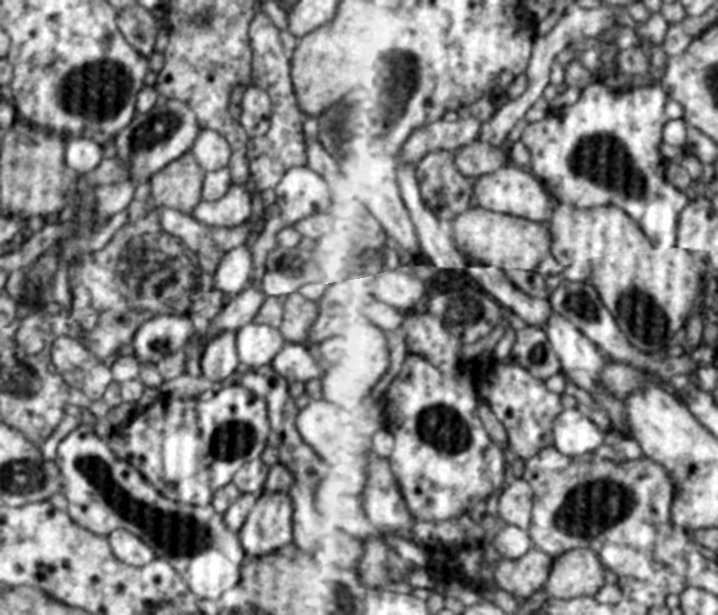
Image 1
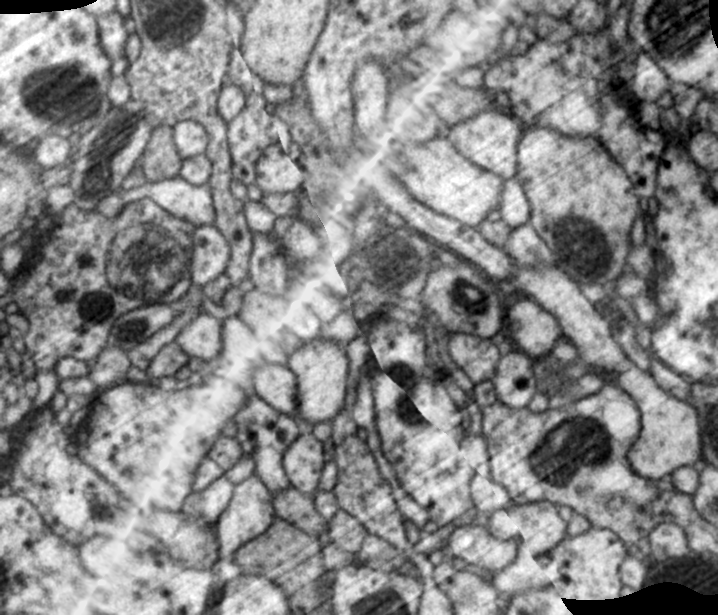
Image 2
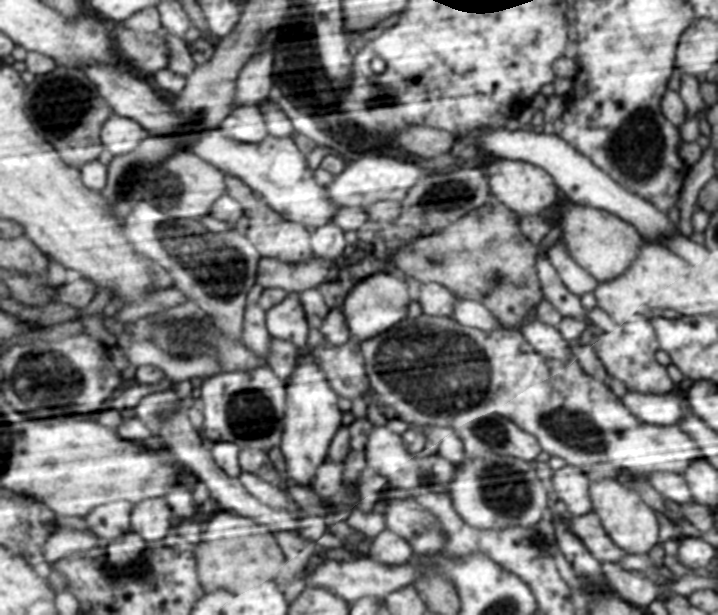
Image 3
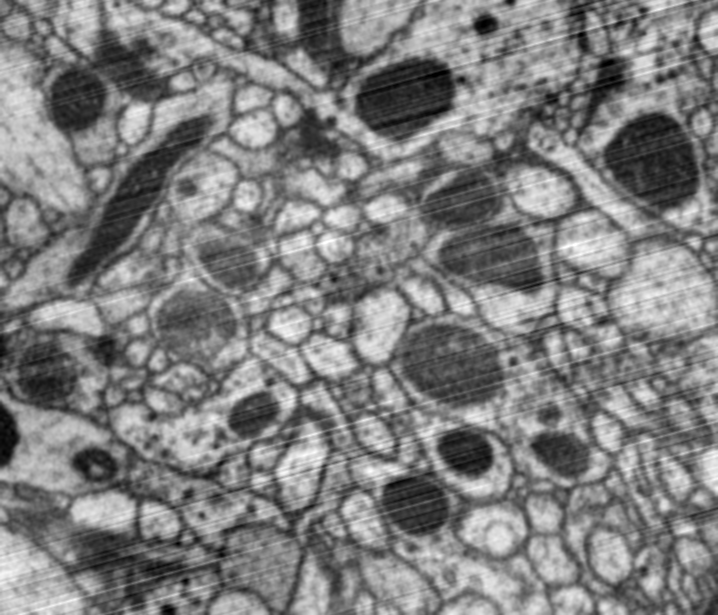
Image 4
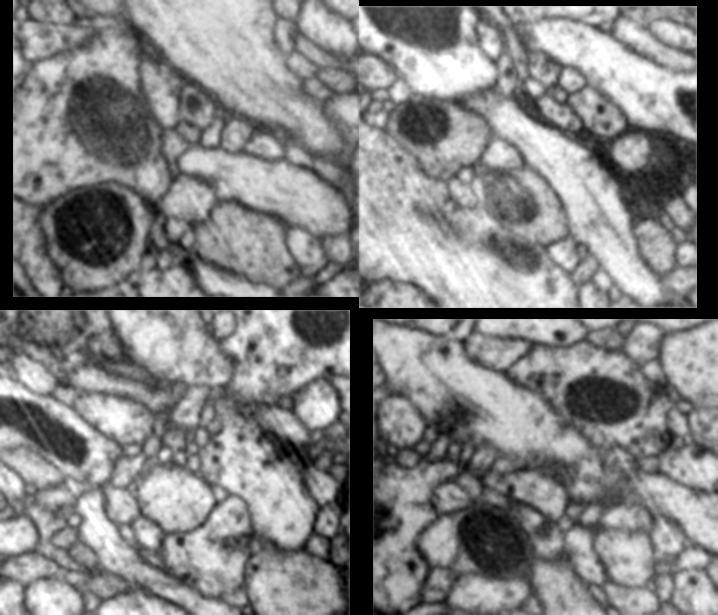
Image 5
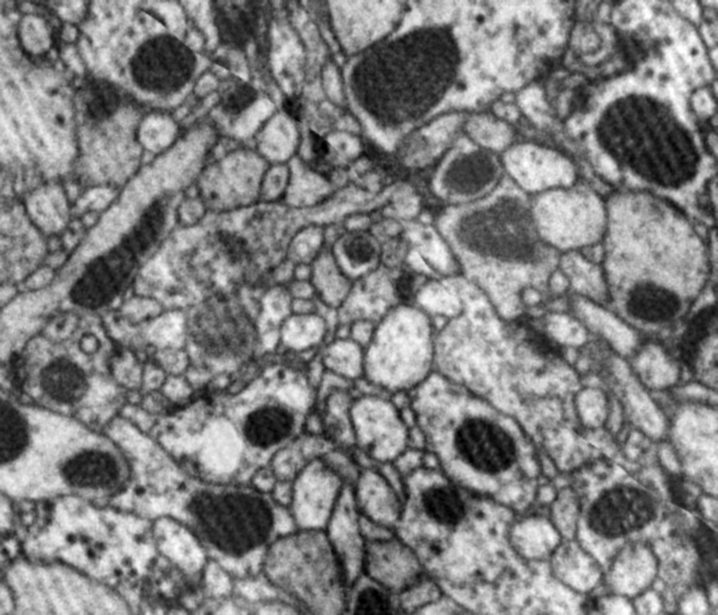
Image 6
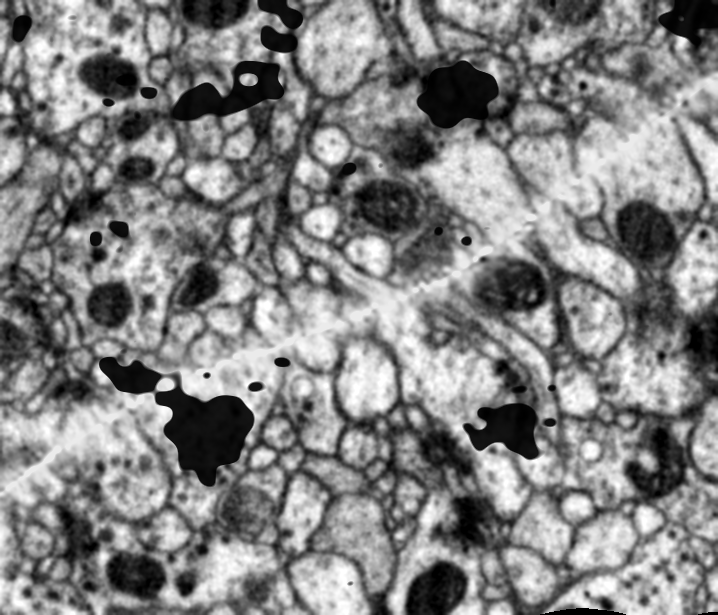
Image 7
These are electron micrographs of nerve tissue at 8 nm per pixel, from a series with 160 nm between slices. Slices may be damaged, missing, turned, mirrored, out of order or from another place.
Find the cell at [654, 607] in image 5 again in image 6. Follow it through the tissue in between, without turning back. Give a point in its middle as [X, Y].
[577, 569]

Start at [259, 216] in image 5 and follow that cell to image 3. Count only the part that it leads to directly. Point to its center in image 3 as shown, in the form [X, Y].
[235, 554]

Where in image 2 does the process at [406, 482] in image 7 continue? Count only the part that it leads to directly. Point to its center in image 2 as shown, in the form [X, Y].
[346, 533]

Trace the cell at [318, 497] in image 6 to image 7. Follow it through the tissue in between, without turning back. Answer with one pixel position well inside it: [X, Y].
[306, 500]

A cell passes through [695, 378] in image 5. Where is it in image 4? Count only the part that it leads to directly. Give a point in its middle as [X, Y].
[667, 296]

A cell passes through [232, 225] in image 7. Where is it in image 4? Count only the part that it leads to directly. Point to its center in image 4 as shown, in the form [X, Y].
[295, 214]

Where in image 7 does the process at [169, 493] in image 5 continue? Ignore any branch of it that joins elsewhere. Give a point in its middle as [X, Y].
[546, 164]

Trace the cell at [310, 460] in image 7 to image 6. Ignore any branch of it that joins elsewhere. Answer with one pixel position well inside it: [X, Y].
[396, 565]

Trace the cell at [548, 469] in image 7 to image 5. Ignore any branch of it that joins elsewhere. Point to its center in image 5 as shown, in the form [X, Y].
[580, 545]

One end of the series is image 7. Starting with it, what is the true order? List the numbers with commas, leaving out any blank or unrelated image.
7, 2, 1, 6, 4, 3, 5

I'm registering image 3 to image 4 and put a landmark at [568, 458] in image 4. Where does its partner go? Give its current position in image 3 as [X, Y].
[585, 435]

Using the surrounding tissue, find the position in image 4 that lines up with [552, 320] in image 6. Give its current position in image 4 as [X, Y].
[552, 347]

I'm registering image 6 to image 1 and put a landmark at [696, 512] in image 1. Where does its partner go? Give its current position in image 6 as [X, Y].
[706, 490]

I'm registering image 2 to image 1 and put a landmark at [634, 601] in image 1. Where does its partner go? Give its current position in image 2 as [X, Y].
[601, 539]

